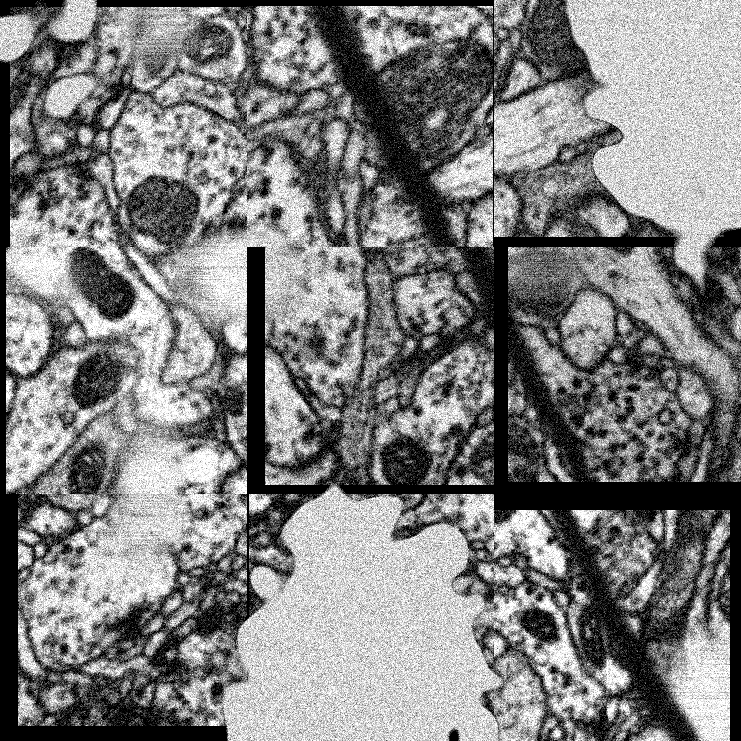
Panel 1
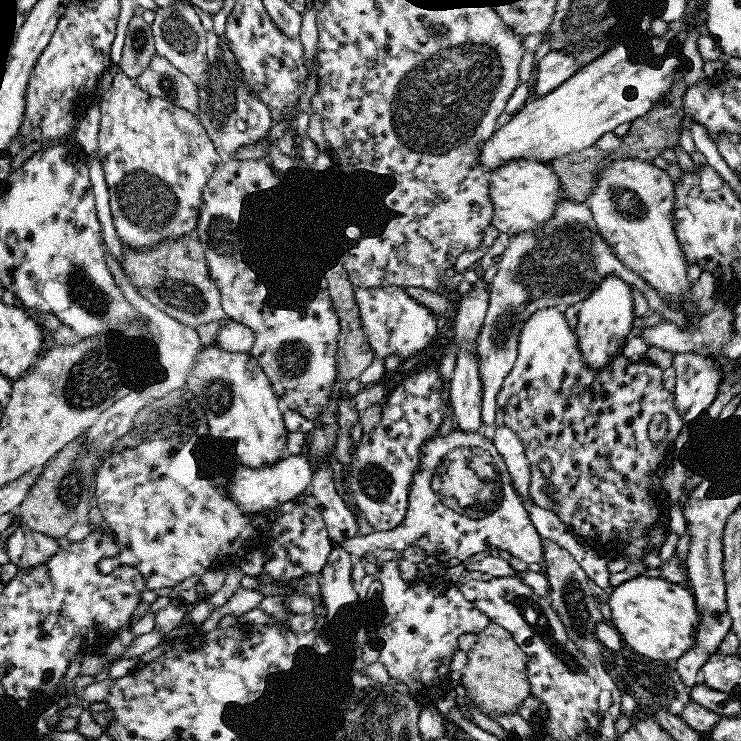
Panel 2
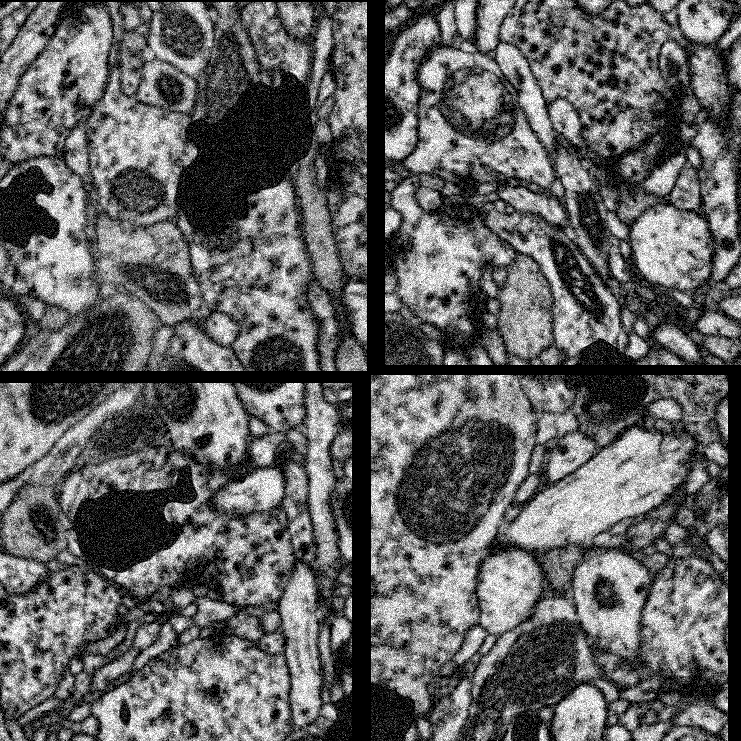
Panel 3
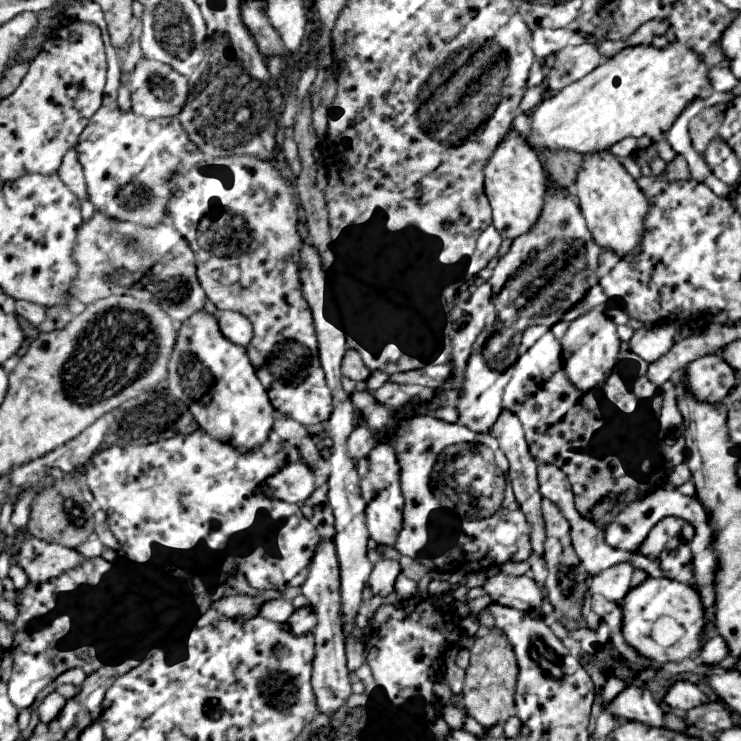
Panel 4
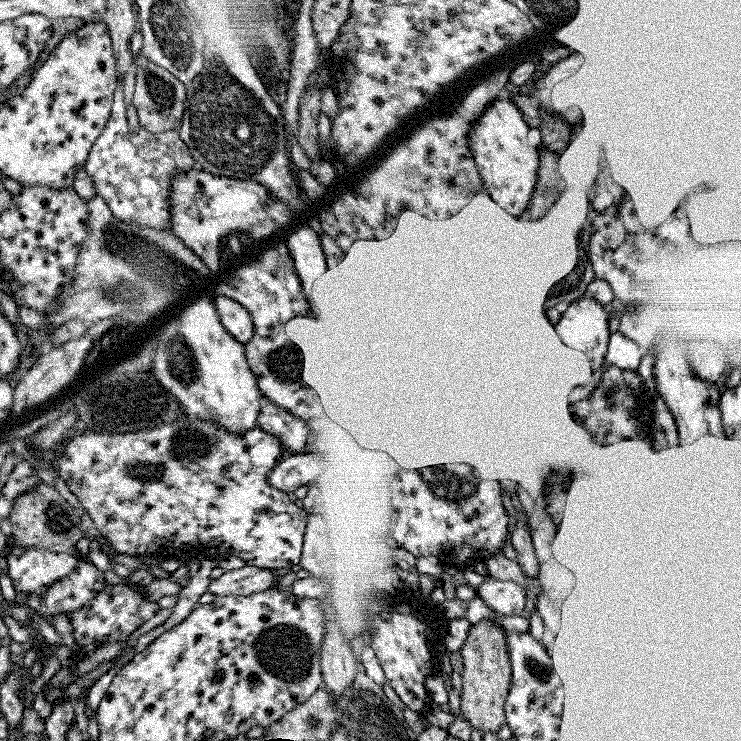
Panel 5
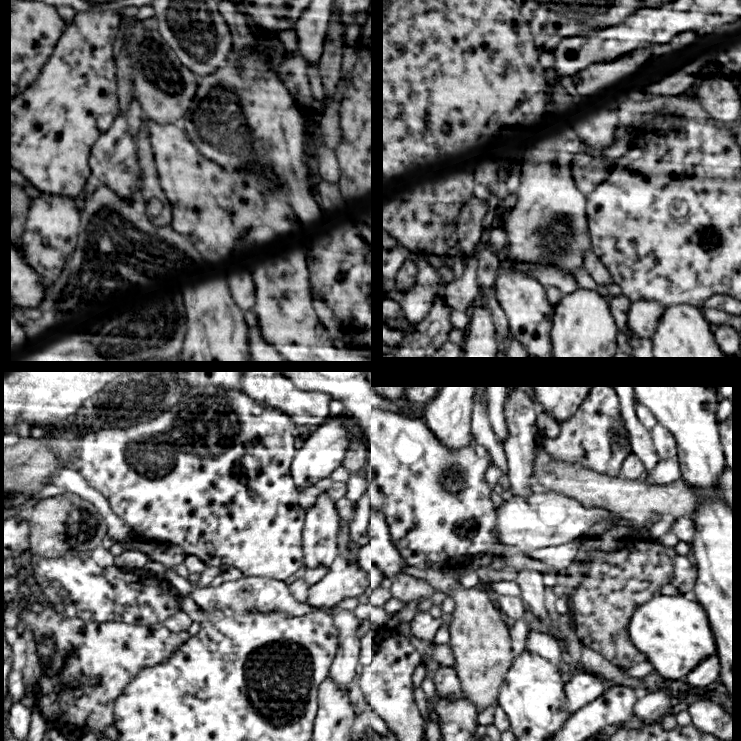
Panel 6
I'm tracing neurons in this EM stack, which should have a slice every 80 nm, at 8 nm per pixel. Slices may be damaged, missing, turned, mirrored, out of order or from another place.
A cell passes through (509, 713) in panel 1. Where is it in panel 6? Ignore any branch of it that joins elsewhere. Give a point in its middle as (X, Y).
(478, 639)

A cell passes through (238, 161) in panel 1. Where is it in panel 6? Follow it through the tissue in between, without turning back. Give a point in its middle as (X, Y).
(113, 161)

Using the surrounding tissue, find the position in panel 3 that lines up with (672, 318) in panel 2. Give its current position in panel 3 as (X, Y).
(648, 703)

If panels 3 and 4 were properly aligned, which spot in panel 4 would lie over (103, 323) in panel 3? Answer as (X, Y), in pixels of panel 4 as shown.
(108, 329)

